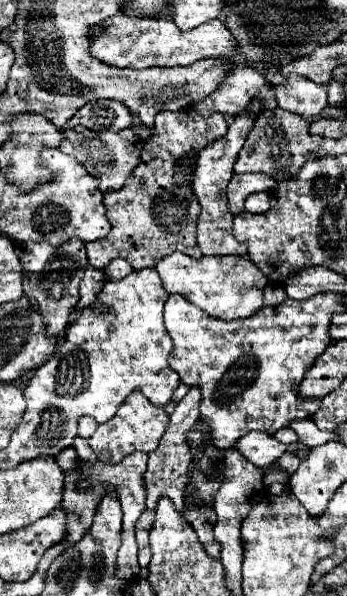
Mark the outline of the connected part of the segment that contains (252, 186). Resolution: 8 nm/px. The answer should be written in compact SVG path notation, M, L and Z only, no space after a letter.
M235 174L227 186L229 210L237 216L239 212L243 212L243 202L249 194L261 190L273 190L273 188L275 188L273 182L269 182L269 178L265 178L263 174L243 174L243 176Z

